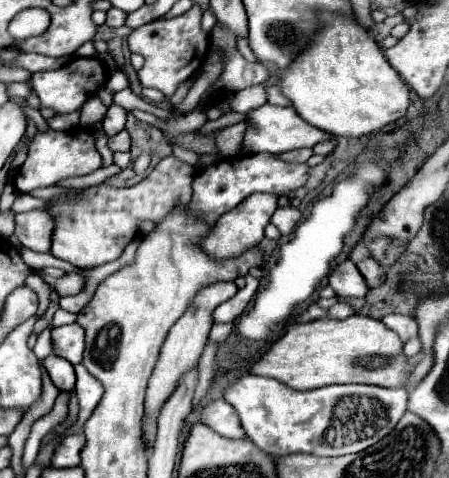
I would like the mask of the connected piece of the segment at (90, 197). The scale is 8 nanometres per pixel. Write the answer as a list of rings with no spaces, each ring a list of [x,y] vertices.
[[[170,155],[164,157],[148,177],[128,189],[116,189],[102,183],[84,189],[84,195],[72,201],[52,201],[52,215],[56,219],[50,249],[52,255],[80,269],[92,269],[118,259],[120,251],[124,251],[124,247],[138,235],[137,230],[142,221],[159,223],[178,201],[186,203],[190,199],[192,179],[194,167]]]

